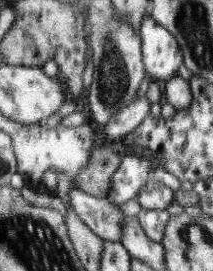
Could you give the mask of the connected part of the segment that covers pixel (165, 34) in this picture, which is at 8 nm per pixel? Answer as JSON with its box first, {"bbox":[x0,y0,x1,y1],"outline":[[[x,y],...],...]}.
{"bbox":[139,17,183,82],"outline":[[[149,17],[142,21],[139,35],[146,75],[159,82],[176,76],[183,65],[183,54],[172,33]]]}

